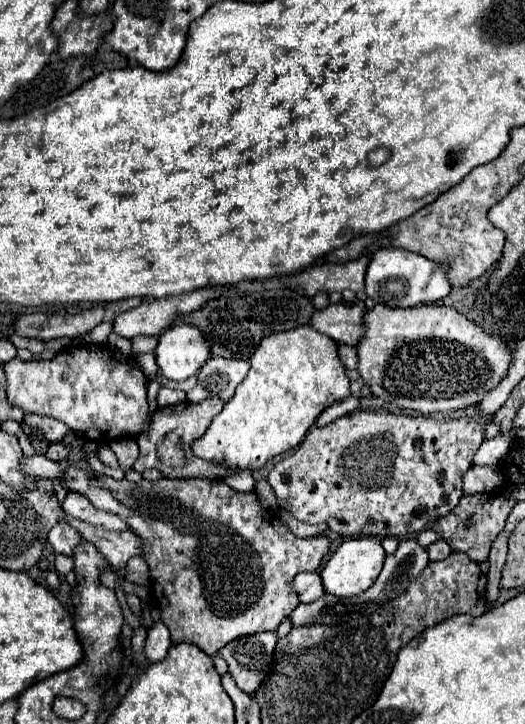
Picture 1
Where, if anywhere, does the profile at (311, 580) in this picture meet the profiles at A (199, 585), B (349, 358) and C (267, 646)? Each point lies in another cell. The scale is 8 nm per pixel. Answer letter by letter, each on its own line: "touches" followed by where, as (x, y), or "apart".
A: touches (295, 577)
B: apart
C: apart

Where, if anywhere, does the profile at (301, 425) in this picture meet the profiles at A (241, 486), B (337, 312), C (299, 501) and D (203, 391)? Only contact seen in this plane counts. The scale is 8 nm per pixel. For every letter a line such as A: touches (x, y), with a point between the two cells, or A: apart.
A: touches (241, 470)
B: touches (323, 333)
C: touches (304, 436)
D: touches (240, 382)

